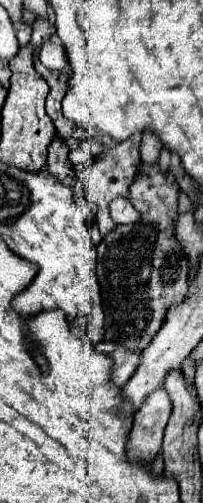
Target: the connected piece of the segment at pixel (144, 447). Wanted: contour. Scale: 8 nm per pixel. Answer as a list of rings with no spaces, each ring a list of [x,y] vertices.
[[[165,388],[149,394],[145,404],[137,410],[133,428],[127,440],[127,456],[135,462],[147,466],[155,454],[161,450],[163,432],[171,414],[171,400],[167,398]]]

